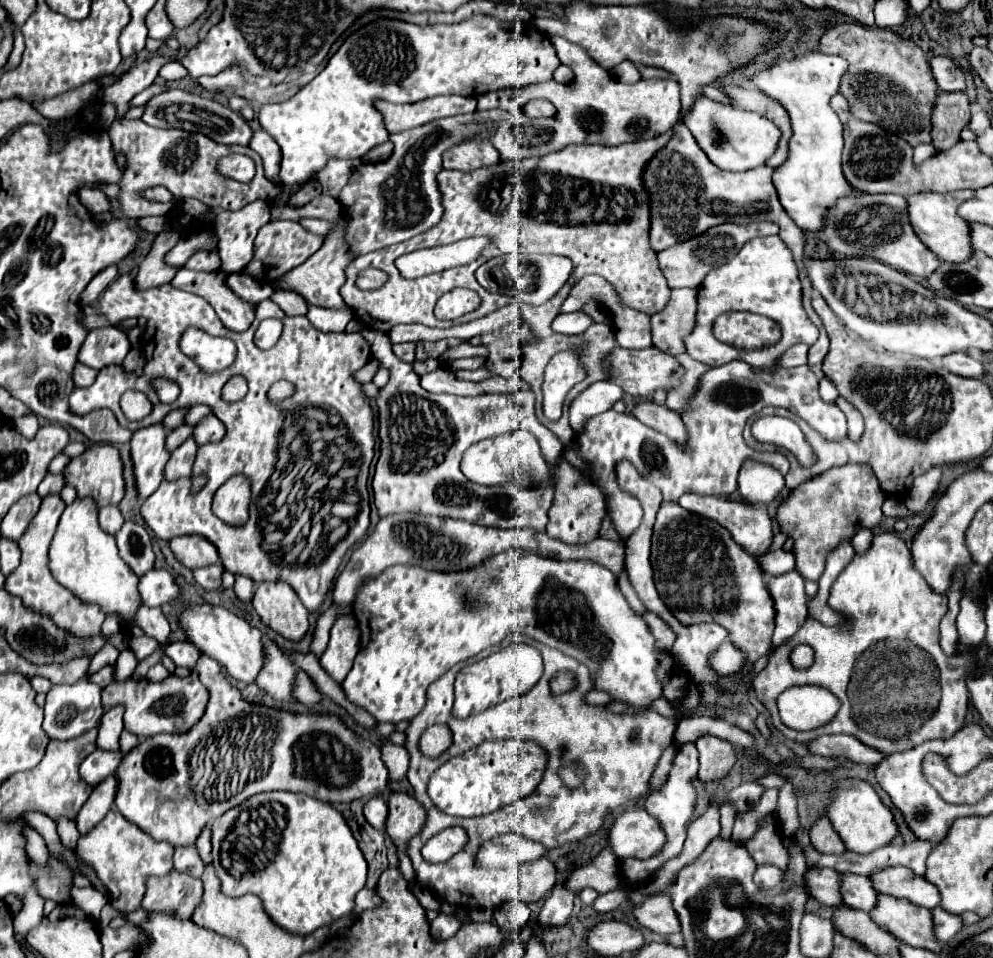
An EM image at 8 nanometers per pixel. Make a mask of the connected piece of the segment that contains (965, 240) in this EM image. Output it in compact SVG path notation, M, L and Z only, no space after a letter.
M960 190L952 194L938 194L938 192L922 192L908 198L908 212L910 222L918 238L944 262L964 262L972 256L972 242L970 242L970 226L964 218L958 216L958 206L966 200L974 198L974 190Z

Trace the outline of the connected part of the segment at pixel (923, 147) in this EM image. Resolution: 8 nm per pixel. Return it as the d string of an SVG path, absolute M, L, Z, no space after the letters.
M920 144L920 146L916 146L916 148L914 148L914 162L916 162L916 166L922 164L924 160L932 158L934 154L936 154L936 150L934 150L932 144Z

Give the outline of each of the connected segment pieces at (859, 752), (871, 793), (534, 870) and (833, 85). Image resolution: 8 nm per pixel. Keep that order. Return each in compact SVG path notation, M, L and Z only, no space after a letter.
M836 734L836 736L820 736L812 742L808 742L808 748L812 754L820 756L846 756L852 762L864 762L864 764L878 764L884 760L884 752L872 750L870 746L860 744L858 738L852 738L848 734Z
M842 780L836 800L828 808L828 818L834 826L834 830L844 840L846 848L858 854L870 854L872 850L878 850L880 846L890 844L898 834L898 826L894 822L894 816L890 808L886 808L876 794L876 790L862 780Z
M548 858L522 864L518 872L520 872L520 890L522 890L518 898L524 900L526 904L544 900L552 892L558 874Z
M808 52L792 60L780 56L776 66L758 72L752 78L752 84L780 102L792 118L794 134L790 138L790 158L776 168L774 186L784 210L806 232L820 232L824 228L826 212L836 206L838 198L864 196L864 192L846 182L842 174L842 124L828 104L830 98L840 90L846 70L848 62L840 56Z

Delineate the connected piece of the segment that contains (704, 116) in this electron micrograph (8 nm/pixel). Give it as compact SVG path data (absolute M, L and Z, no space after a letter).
M698 98L690 112L692 114L684 118L684 124L690 128L692 136L696 138L698 146L706 152L706 156L722 170L744 172L762 166L778 146L780 140L778 126L756 112L720 104L710 98Z

